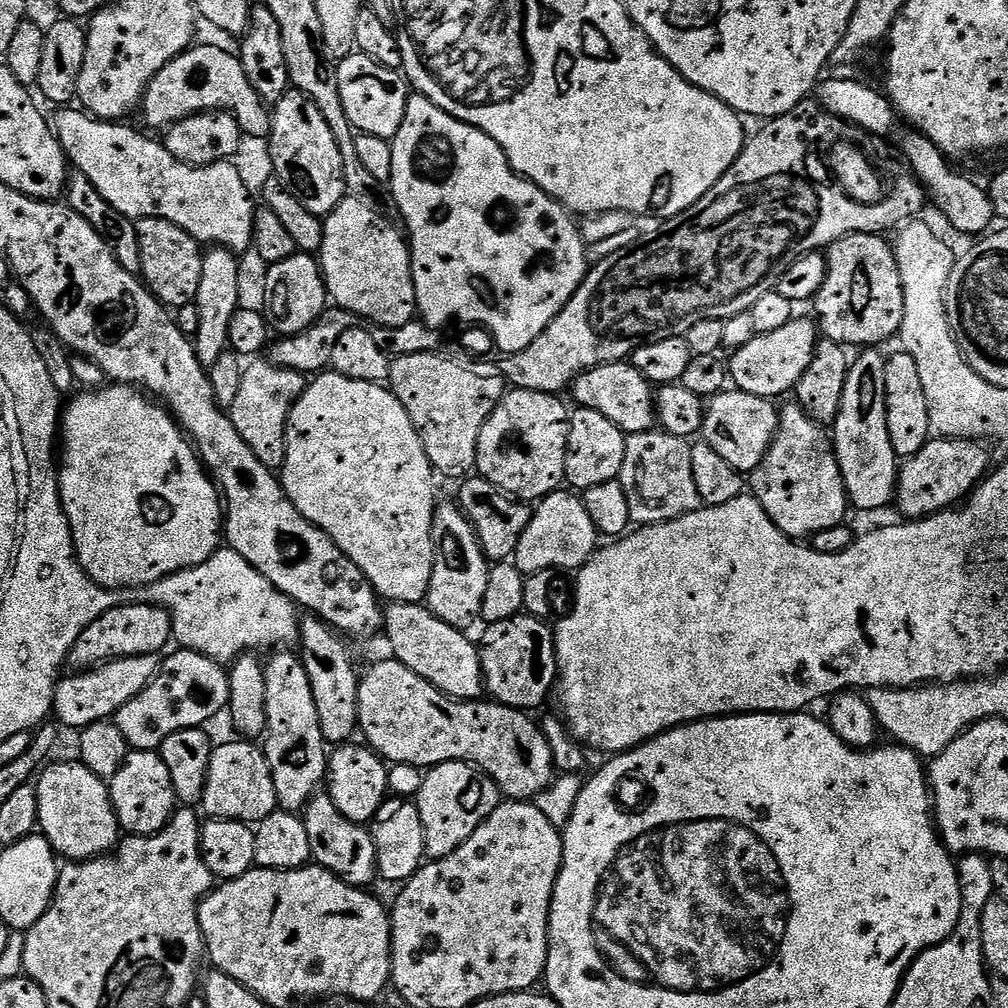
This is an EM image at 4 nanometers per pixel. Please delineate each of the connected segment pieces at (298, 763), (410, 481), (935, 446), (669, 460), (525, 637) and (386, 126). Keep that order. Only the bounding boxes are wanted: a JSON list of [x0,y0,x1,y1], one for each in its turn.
[[262,650,330,813],[282,370,438,604],[894,439,992,520],[618,430,702,525],[478,614,558,710],[334,52,410,141]]

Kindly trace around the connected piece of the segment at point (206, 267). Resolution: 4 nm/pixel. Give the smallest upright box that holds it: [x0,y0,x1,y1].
[194,246,242,369]

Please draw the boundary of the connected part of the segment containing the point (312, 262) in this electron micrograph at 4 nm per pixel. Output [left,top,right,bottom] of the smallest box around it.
[263,252,329,337]

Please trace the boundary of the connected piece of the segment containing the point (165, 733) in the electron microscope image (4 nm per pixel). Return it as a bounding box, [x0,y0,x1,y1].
[114,648,230,752]

